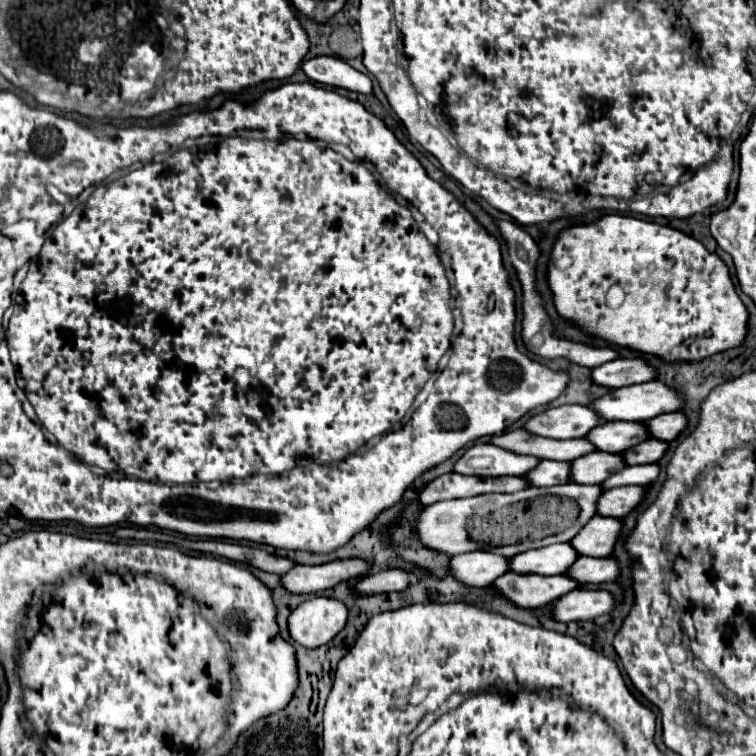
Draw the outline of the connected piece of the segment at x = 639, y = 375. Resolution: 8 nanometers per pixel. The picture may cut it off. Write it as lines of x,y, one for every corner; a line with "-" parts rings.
615,359
591,371
591,379
599,387
607,387
607,389
645,383
653,377
655,377
655,369
649,367
643,359

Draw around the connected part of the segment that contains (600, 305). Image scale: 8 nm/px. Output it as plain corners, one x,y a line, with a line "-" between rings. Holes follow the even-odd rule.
607,213
607,215
601,215
597,221
561,229
559,235
557,235
557,241
555,241
553,249
551,249
551,259
549,259
549,265
547,265
547,285
549,285
551,293
553,293
555,311
563,319
567,319
575,327
579,327
581,331
585,331
585,333
589,333
593,337
599,337
603,341
609,341
611,345
621,347
621,349
629,348
638,351
642,355
655,355
655,357
659,357
659,359
663,359
667,363
703,361
703,359
707,359
707,357
711,357
715,353
723,353
723,351
729,351
729,349
735,349
735,347
743,345
743,339
747,337
747,319
749,319
747,307
743,305
743,301
735,293
733,281
729,277
729,269
723,263
723,259
717,253
709,253
705,249
705,245
701,241
697,241
695,237
691,237
691,235
679,231
679,229
673,229
669,225
659,225
654,221
645,221
644,219
637,219
637,217
629,217
629,215
-
613,285
619,285
623,289
623,293
625,293
625,301
617,309
611,309
605,303
605,295

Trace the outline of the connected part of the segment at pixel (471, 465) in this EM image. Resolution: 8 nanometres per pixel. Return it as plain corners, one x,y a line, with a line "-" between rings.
491,443
473,445
465,455
453,465
453,473
475,475
475,477
505,477
505,475
525,475
535,467
539,459
529,455
513,455

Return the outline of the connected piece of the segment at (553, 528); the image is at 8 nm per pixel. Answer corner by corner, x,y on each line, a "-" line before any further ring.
655,463
631,465
605,479
601,485
577,485
565,483
555,487
529,487
511,495
477,495
467,499
439,501
435,505
423,507
417,517
417,541
427,549
443,555
459,555
469,551
491,551
503,557
513,557
517,553
547,547
553,543
569,543
581,527
595,515
597,497
603,489
623,487
623,485
649,485
659,475

